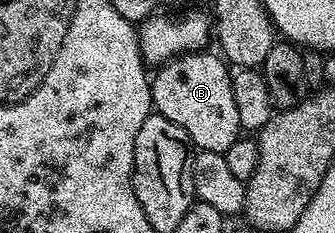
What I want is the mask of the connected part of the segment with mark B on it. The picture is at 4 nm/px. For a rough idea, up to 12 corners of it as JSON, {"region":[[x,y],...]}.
{"region":[[183,54],[151,79],[155,113],[196,150],[241,137],[233,71]]}

